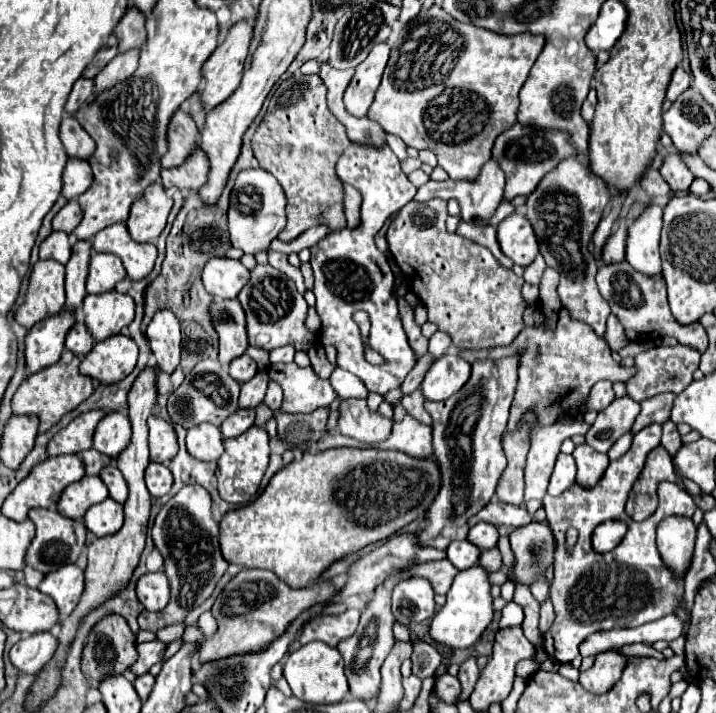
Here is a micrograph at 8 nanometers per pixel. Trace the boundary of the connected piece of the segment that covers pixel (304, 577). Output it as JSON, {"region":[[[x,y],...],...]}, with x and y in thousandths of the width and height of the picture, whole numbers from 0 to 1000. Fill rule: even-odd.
{"region":[[[462,628],[440,637],[426,634],[420,645],[409,645],[395,654],[351,707],[311,721],[306,735],[309,777],[320,791],[373,797],[406,825],[420,825],[432,813],[440,813],[465,785],[535,757],[577,732],[585,721],[599,715],[613,682],[616,668],[605,645],[580,645],[560,634],[524,628]]]}

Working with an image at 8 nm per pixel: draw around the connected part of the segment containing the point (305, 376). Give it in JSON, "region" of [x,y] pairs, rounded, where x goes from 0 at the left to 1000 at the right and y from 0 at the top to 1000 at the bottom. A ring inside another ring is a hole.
{"region":[[[412,508],[406,511],[378,511],[376,530],[387,533],[395,544],[395,578],[423,581],[437,578],[448,569],[465,564],[465,544],[459,533],[443,530],[437,516],[420,516]]]}

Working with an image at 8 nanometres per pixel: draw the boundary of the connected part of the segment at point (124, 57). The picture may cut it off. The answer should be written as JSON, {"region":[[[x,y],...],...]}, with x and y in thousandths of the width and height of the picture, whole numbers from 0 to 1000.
{"region":[[[183,70],[175,76],[163,76],[133,109],[133,135],[135,129],[144,129],[147,123],[158,123],[158,118],[166,118],[172,112],[177,112],[180,107],[186,107],[186,101],[191,98],[191,84],[194,84],[194,73]]]}

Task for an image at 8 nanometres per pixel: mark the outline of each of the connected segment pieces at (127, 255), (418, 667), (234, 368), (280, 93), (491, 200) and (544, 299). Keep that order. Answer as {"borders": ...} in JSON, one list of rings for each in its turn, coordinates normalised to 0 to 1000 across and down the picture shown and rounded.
{"borders":[[[[172,311],[155,314],[147,323],[135,325],[135,331],[130,334],[130,351],[133,353],[155,353],[155,356],[166,359],[177,379],[177,387],[183,393],[203,390],[214,379],[214,370],[219,362],[216,342],[189,339],[180,331],[177,317]]],[[[577,898],[577,906],[580,906],[580,912],[574,917],[574,928],[577,928],[574,942],[580,948],[585,948],[591,954],[596,948],[605,948],[605,945],[616,948],[616,945],[624,942],[624,934],[616,931],[616,920],[613,920],[613,914],[610,914],[610,909],[605,903],[596,903],[596,900],[588,900],[588,898]]],[[[337,496],[331,505],[325,505],[323,511],[320,511],[320,525],[323,525],[323,530],[328,530],[331,536],[345,536],[345,533],[351,533],[353,527],[356,527],[356,522],[359,522],[359,511],[345,499],[345,496]]],[[[443,104],[401,109],[401,112],[390,115],[384,132],[376,140],[367,171],[356,182],[351,199],[353,199],[356,222],[362,224],[362,233],[370,236],[373,241],[378,241],[390,252],[390,258],[395,261],[398,275],[401,275],[401,317],[392,323],[390,337],[406,339],[420,325],[426,325],[429,320],[434,320],[446,311],[457,311],[462,323],[482,317],[479,258],[476,258],[476,252],[471,252],[468,230],[471,230],[476,213],[485,208],[487,194],[482,188],[482,177],[459,157],[459,151],[454,146],[454,118],[448,109],[443,109]]],[[[683,224],[675,233],[675,238],[672,238],[672,244],[669,244],[669,250],[663,255],[649,255],[649,252],[638,252],[638,255],[633,255],[633,252],[605,255],[605,252],[599,252],[596,258],[591,258],[582,266],[580,281],[582,283],[594,283],[594,281],[610,278],[610,275],[622,278],[622,281],[635,278],[644,286],[644,306],[649,311],[658,311],[658,314],[666,314],[666,317],[683,317],[683,309],[689,306],[689,297],[694,297],[697,286],[703,283],[703,261],[705,261],[705,247],[703,247],[700,236],[694,233],[694,227]]],[[[764,376],[758,384],[758,393],[753,398],[756,435],[761,440],[758,460],[733,457],[730,466],[711,485],[694,485],[694,488],[677,491],[677,494],[661,494],[661,491],[644,494],[644,499],[661,511],[669,502],[694,505],[694,502],[719,496],[725,491],[733,491],[728,499],[728,508],[725,508],[725,536],[722,536],[722,547],[719,547],[719,561],[714,567],[714,583],[711,583],[711,597],[708,597],[711,606],[722,603],[722,597],[728,597],[730,583],[739,575],[758,578],[758,586],[747,586],[747,592],[744,592],[747,600],[772,595],[772,592],[778,592],[781,583],[792,583],[792,581],[809,583],[806,581],[809,567],[820,558],[820,553],[831,536],[837,536],[837,533],[873,536],[887,522],[887,516],[870,516],[853,502],[853,491],[851,491],[848,480],[839,471],[834,471],[828,466],[828,460],[823,460],[823,454],[797,449],[792,432],[784,426],[784,421],[778,415],[778,398],[781,398],[778,379]]]]}

